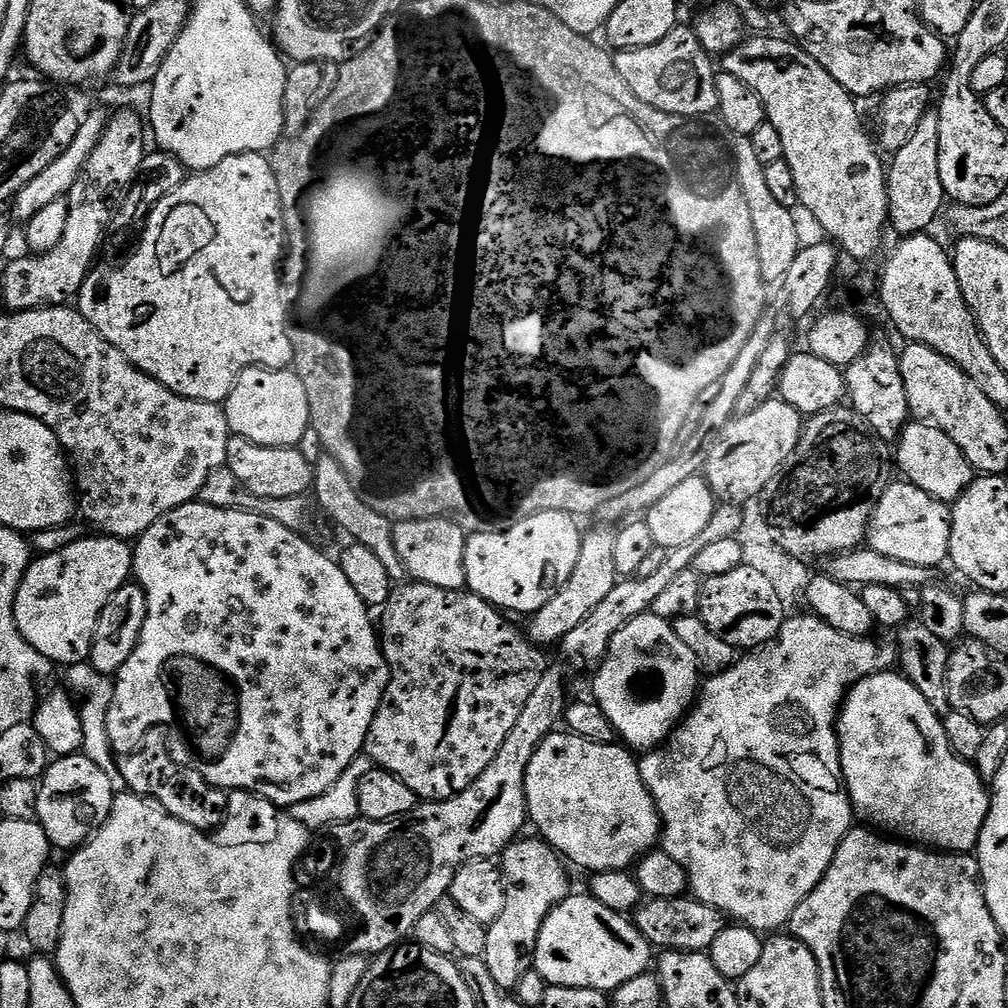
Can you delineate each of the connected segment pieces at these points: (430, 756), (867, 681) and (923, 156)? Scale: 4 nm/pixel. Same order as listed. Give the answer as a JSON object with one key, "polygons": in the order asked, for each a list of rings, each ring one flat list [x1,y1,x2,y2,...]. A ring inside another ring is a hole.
{"polygons":[[[404,582,393,591,392,597,385,602,379,616,380,648,384,651,392,677,386,686,386,694,374,714,374,722,366,734,364,752,372,759,375,767,385,768,390,774,402,778,402,782,406,782,406,786,410,786,410,790,414,790,414,794,421,801,449,800,462,794,462,790,469,788,478,778,478,774,482,774,482,770,486,770,486,766,490,766,490,762,494,762,498,750,502,750,502,742,506,742,506,734,510,734,510,730,514,730,514,722,518,722,518,714,522,714,522,706,526,706,530,694,534,694,538,682,542,682,542,674,546,667,546,659,544,660,543,654,540,653,543,651,533,644,521,629,519,632,508,621,511,619,501,609,467,590,455,592,419,582]],[[889,670,879,672,873,676,864,676,857,684,848,689,848,695,844,698,844,703,840,705,840,715,836,717,836,737,840,743,840,775,844,781,845,788,848,789,848,797,852,799,852,810,857,817,860,816,865,825,879,830,884,834,891,834,897,841,923,846,929,850,939,850,949,854,968,854,980,843,980,831,988,817,990,807,990,788,979,774,976,773,975,763,967,760,960,760,954,754,950,742,946,738,944,721,941,713,935,712,918,694,918,690,899,671]],[[929,110,902,150,891,153,890,163,886,168,886,183,888,186,888,213,887,223,897,232,897,237,924,234,936,220,936,215,941,212,946,204,942,178,938,174,938,115]]]}

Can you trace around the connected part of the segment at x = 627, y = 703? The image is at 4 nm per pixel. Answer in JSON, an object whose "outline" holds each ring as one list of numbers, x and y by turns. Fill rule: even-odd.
{"outline":[[651,614,634,618,612,635,608,653,595,669,595,676,591,693,594,702,606,714,617,737,640,754,663,745,673,727,691,709,702,687,694,650,678,639,669,621]]}

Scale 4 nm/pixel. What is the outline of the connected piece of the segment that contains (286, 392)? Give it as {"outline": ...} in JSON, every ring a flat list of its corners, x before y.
{"outline":[[247,368,236,379,222,407,232,436,241,436,251,444,262,446,297,447,312,419,306,386,302,386,295,371,283,368]]}

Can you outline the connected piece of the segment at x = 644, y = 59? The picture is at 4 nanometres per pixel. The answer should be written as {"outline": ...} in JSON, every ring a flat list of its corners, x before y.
{"outline":[[691,27,672,28,662,42,617,51,614,59,618,74,622,74,622,82,626,82,632,93,646,102,646,106,689,118,705,118,718,109,717,69,712,68,713,57,703,48]]}

